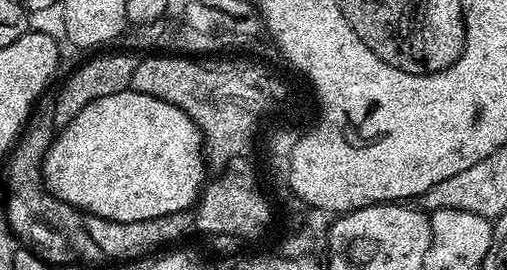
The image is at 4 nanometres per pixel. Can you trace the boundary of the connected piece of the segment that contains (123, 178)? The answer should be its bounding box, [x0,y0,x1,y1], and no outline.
[42,89,206,222]

